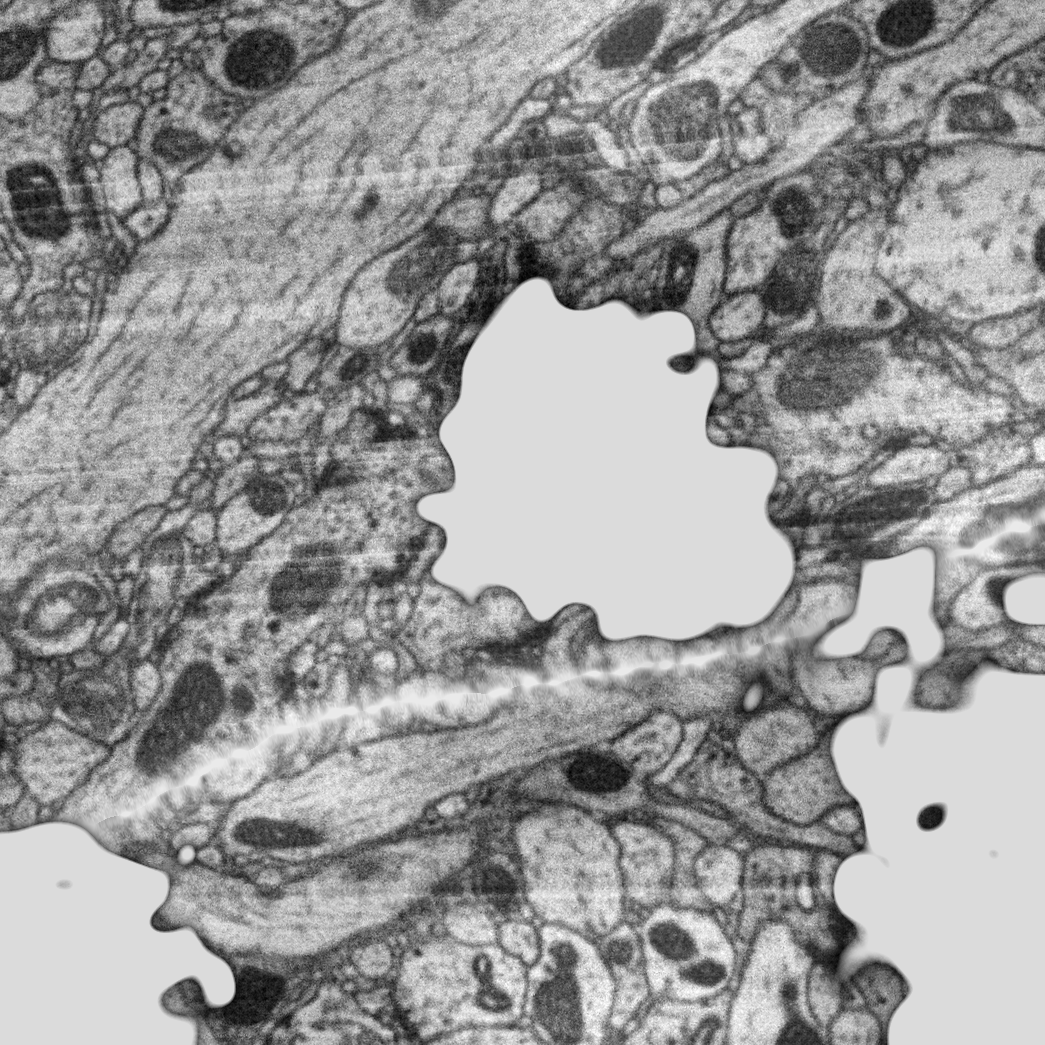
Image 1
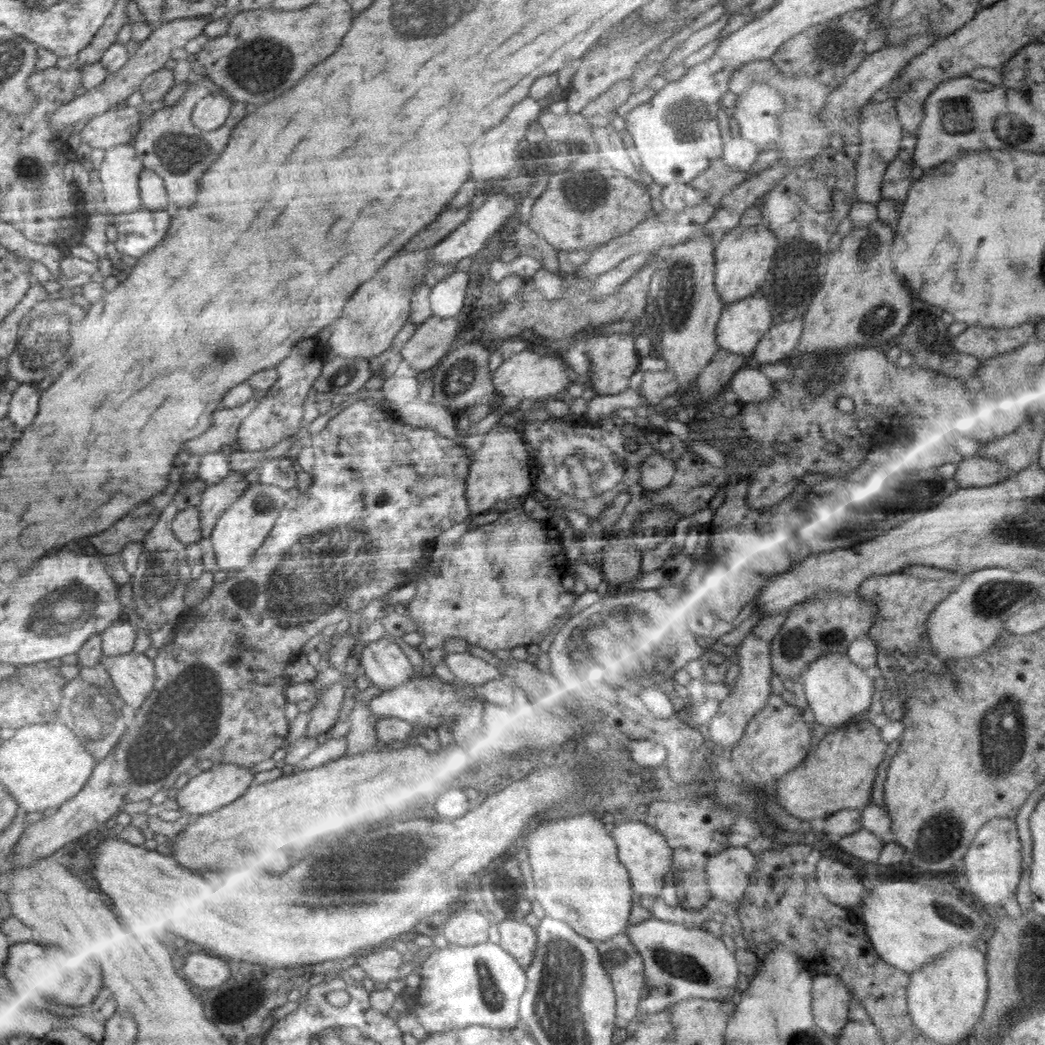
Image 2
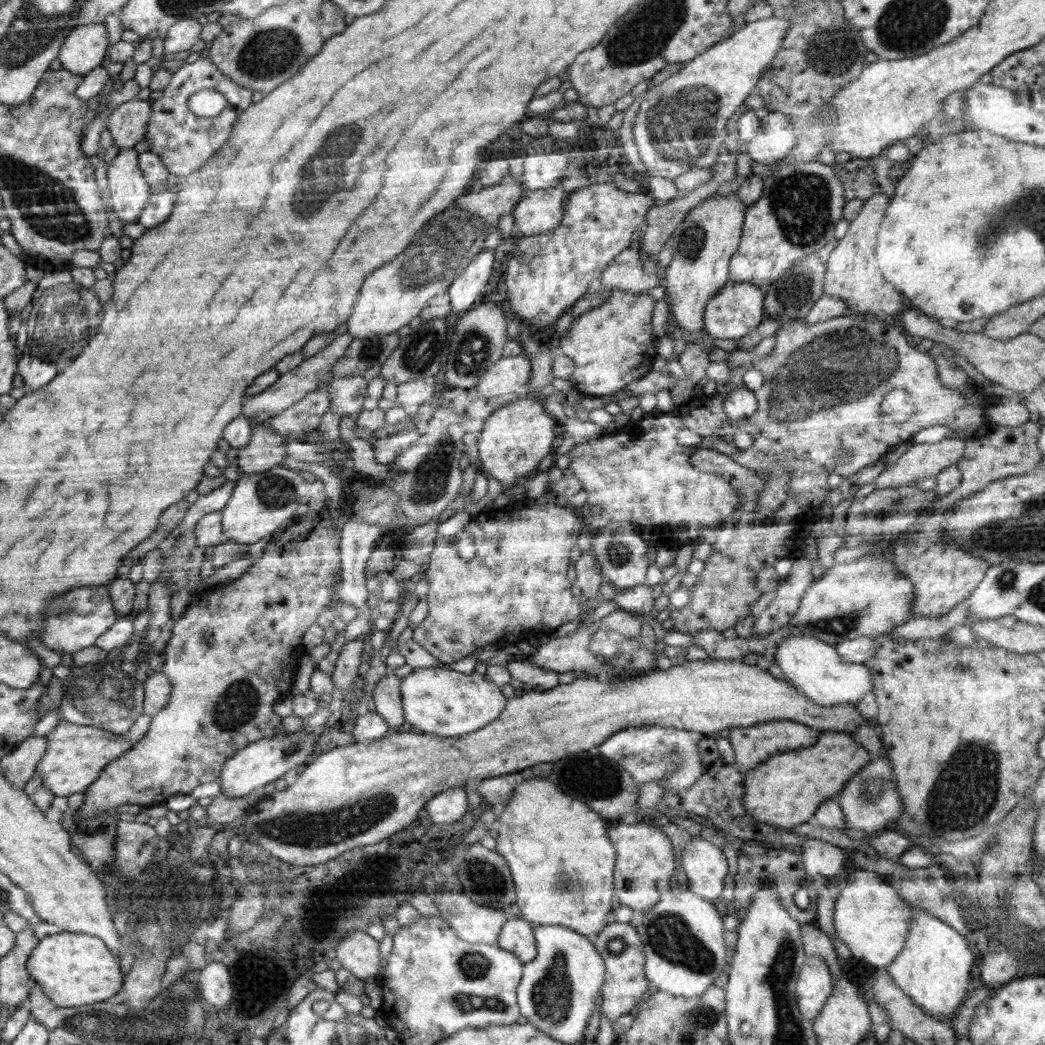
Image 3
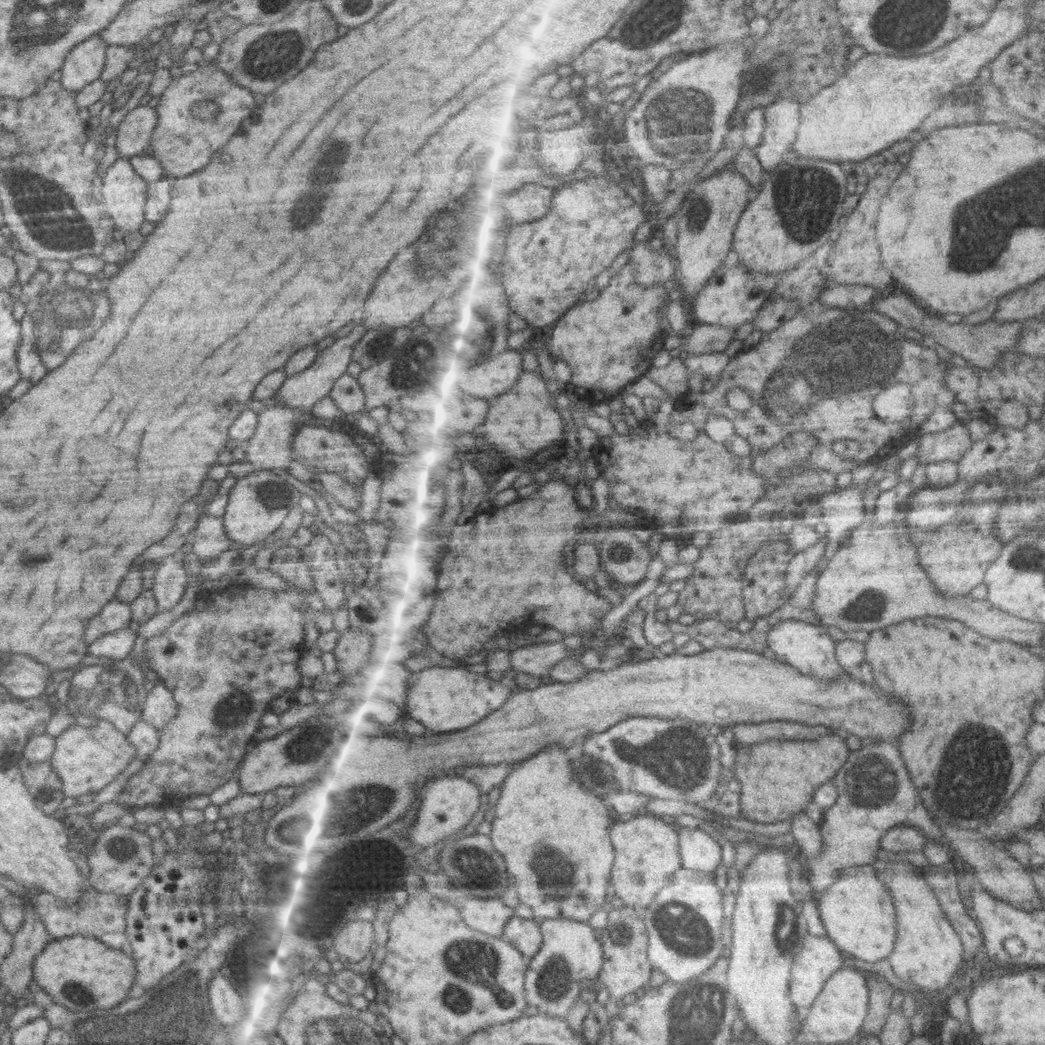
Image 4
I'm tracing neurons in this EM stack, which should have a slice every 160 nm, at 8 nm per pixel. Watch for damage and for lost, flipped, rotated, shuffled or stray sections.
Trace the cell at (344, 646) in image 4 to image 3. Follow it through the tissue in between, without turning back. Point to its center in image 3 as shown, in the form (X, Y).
(348, 662)

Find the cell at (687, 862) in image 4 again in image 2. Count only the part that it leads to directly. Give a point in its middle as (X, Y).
(730, 874)

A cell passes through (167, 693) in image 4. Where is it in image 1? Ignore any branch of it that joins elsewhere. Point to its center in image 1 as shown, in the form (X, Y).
(146, 682)

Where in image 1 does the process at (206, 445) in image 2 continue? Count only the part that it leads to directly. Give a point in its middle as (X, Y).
(242, 414)

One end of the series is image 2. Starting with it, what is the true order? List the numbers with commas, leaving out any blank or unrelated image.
2, 1, 3, 4

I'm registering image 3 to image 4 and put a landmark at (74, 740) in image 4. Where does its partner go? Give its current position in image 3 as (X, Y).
(76, 734)

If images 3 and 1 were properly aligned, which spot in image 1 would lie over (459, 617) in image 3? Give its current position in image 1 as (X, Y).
(453, 619)

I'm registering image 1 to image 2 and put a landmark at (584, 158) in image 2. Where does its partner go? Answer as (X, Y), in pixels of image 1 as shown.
(585, 156)

